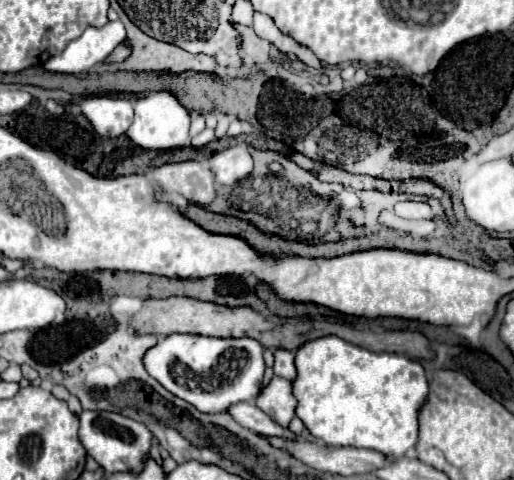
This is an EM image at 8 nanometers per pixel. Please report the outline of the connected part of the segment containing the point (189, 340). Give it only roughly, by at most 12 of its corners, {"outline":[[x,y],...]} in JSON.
{"outline":[[161,337],[145,369],[203,413],[253,401],[263,347]]}

